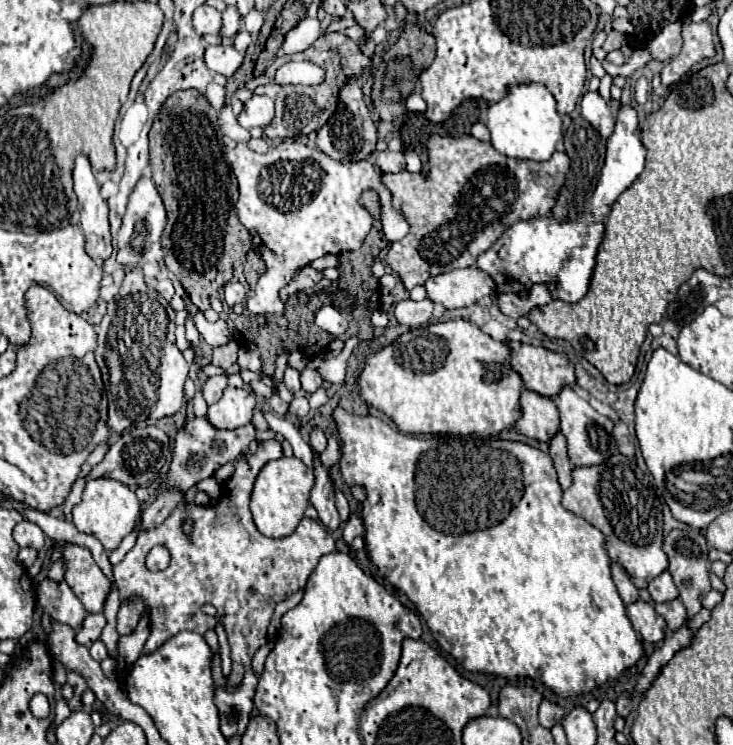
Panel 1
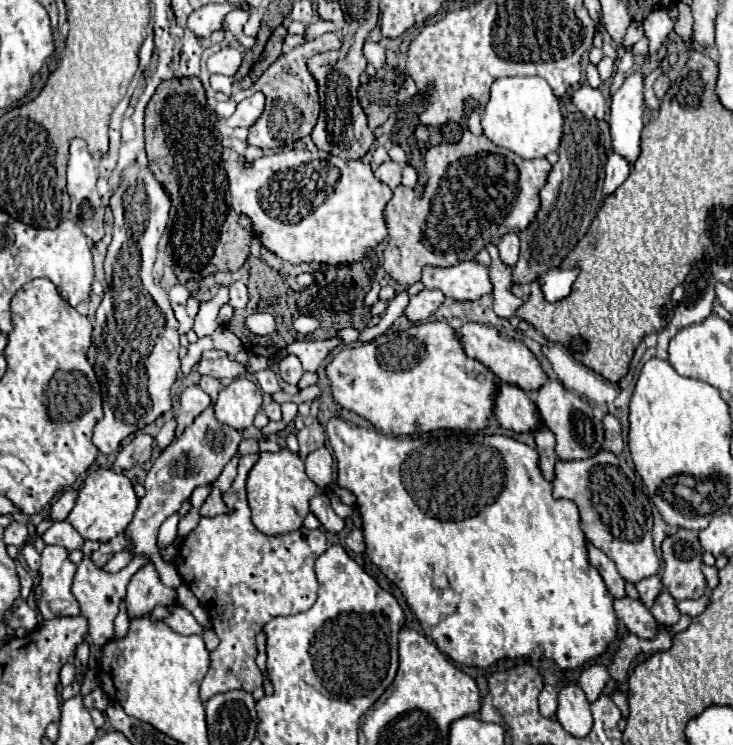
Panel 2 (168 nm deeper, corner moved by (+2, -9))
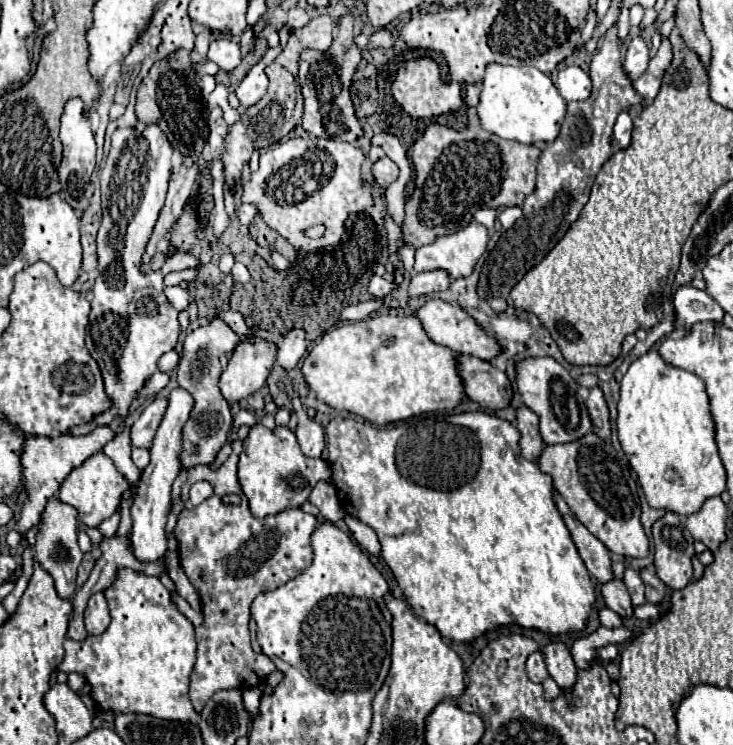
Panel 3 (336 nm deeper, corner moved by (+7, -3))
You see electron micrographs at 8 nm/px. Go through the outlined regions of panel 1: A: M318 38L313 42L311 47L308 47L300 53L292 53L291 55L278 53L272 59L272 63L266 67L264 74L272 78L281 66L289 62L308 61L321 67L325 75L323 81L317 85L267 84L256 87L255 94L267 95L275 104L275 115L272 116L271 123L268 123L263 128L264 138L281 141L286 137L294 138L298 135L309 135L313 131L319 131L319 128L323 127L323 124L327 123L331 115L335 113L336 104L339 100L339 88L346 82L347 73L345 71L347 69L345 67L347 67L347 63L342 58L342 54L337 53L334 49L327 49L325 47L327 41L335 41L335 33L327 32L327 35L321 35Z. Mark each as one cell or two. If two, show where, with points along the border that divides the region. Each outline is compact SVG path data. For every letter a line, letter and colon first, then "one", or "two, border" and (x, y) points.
A: one

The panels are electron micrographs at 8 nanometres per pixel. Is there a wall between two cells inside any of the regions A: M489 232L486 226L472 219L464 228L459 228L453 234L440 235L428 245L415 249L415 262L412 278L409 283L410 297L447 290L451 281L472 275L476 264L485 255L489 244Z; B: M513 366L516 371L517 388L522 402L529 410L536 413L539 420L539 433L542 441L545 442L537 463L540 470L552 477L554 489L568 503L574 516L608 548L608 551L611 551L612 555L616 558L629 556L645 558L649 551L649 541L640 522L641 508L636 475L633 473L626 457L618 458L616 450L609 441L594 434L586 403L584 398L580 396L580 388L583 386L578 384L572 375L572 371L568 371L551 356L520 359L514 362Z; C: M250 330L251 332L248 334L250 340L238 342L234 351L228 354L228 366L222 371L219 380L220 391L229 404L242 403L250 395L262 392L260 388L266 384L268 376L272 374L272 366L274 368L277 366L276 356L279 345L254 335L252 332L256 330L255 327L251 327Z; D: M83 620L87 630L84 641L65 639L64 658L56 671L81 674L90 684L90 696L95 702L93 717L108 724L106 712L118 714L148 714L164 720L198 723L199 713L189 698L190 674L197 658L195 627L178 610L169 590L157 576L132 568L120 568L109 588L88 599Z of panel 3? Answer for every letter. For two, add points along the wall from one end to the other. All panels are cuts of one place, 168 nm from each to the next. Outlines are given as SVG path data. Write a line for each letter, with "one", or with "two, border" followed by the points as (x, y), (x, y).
A: two, border (412, 273), (442, 268), (447, 272), (451, 280)
B: two, border (592, 431), (573, 441), (545, 445)
C: one
D: two, border (103, 593), (110, 616), (109, 623), (102, 633), (87, 635)

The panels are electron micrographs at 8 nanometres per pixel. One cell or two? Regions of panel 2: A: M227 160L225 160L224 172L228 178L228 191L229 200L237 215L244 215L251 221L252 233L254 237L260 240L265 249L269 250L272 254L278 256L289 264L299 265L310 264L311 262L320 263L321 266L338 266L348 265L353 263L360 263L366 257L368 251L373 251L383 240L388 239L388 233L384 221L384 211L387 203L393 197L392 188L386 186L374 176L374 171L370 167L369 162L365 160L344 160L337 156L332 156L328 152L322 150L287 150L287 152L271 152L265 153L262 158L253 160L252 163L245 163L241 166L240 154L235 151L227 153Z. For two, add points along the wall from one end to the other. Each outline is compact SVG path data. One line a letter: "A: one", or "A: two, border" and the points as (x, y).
A: one

